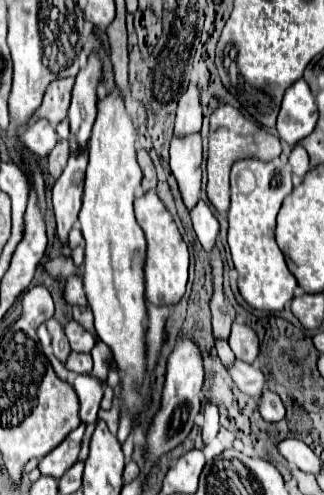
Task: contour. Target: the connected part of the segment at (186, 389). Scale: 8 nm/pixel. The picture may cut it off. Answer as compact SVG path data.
M183 336L167 360L167 380L163 388L161 412L155 414L147 434L147 462L155 462L159 456L167 454L189 436L195 416L199 414L199 406L201 406L199 394L201 394L203 382L205 382L205 368L203 368L201 348L197 346L193 338Z

